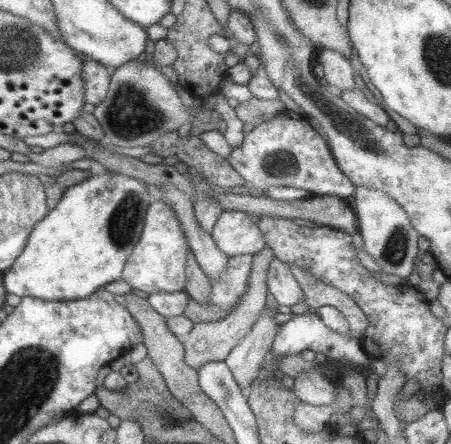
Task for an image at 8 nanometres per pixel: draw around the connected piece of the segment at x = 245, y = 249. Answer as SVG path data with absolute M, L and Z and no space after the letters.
M225 210L214 224L211 236L216 246L226 253L226 256L238 256L239 254L255 254L266 245L263 232L256 224L256 217L244 211Z

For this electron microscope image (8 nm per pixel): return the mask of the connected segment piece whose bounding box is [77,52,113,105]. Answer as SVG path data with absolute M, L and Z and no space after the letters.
M77 52L82 57L82 81L84 81L85 102L97 105L109 92L112 70L102 66L98 61Z

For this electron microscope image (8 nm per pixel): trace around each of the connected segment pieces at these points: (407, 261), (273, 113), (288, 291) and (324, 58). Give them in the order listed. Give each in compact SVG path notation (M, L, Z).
M355 185L352 209L358 217L360 234L365 240L364 250L378 262L384 273L408 279L413 271L420 233L414 228L407 212L390 195L378 189Z
M252 97L236 107L237 115L244 124L258 126L270 122L281 112L284 112L286 105L280 99L266 100Z
M273 258L270 263L266 285L270 294L275 296L278 305L290 307L305 302L304 292L290 266L277 258Z
M322 49L318 54L318 62L324 69L324 78L329 85L335 86L341 91L354 90L354 68L340 52Z

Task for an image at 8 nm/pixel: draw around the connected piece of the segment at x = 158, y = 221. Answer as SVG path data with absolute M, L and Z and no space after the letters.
M152 200L145 216L140 240L126 261L121 278L132 290L138 289L148 295L183 292L186 289L188 253L187 240L172 208L162 200Z

